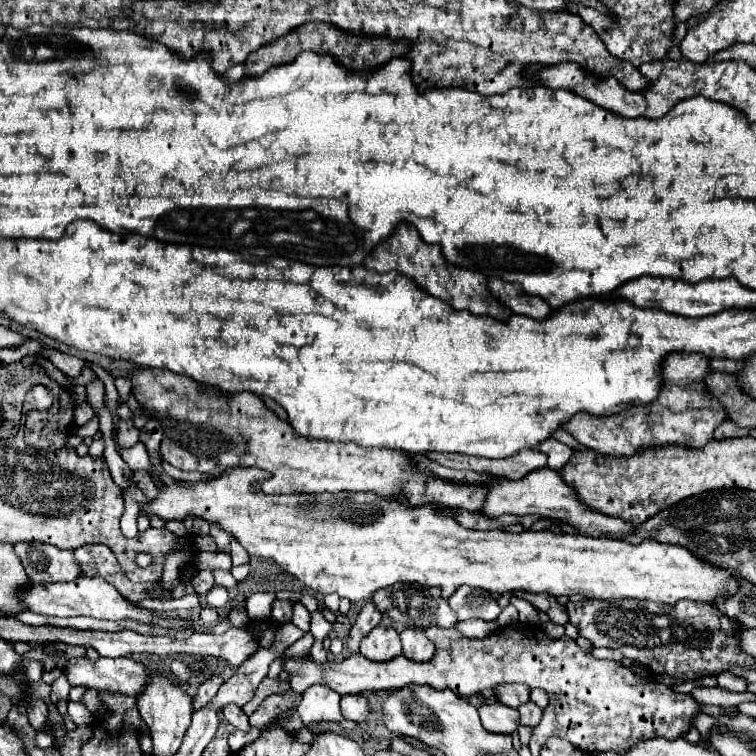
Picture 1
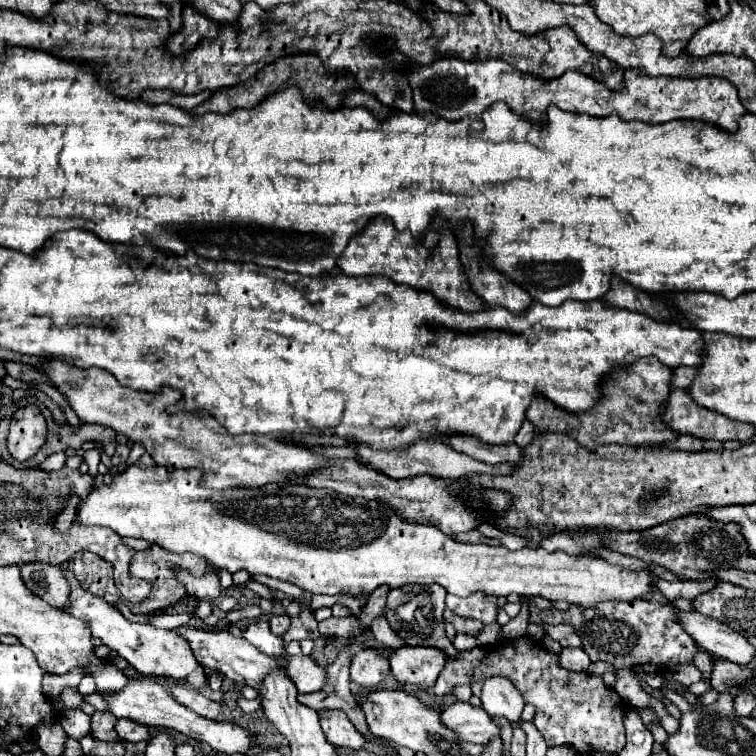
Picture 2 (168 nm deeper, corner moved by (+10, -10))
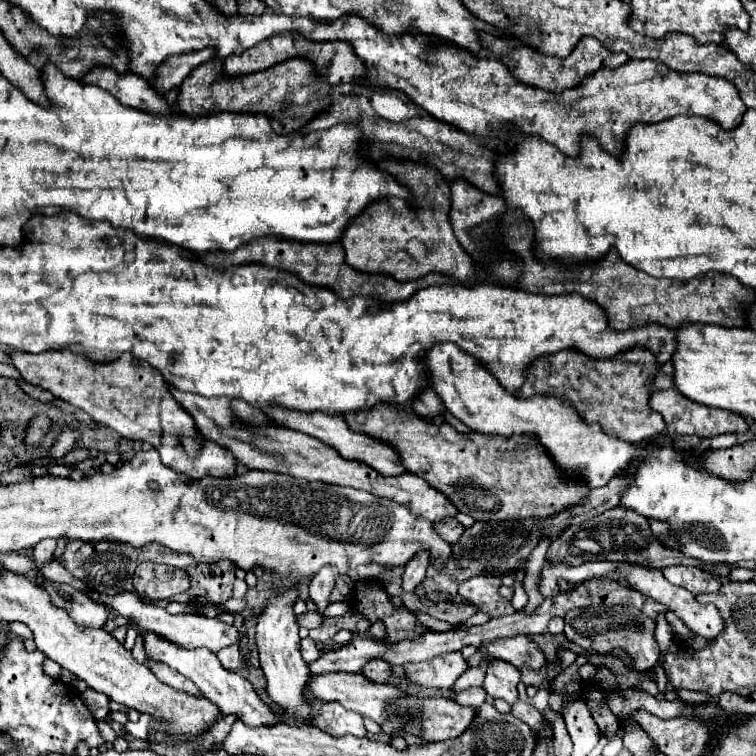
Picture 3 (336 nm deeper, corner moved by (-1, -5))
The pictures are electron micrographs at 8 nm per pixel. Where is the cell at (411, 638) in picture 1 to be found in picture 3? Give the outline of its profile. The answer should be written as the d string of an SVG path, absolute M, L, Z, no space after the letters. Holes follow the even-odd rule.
M451 652L445 656L435 656L423 662L407 662L405 674L411 682L423 688L445 690L467 670L467 662L461 652Z

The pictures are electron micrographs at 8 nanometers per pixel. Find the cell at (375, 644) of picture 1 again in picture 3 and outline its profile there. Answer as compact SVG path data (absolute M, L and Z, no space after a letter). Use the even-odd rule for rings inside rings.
M371 660L367 662L367 666L363 668L363 676L369 678L371 682L379 682L379 684L385 684L389 682L391 678L391 664L389 662L383 662L383 660Z

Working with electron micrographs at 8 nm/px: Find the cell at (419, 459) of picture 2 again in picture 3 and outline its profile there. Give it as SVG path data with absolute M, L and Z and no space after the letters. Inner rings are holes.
M267 410L267 414L279 424L279 426L285 426L285 428L291 428L291 430L299 430L303 434L309 434L321 442L325 442L327 446L333 446L343 458L347 460L357 460L357 462L365 462L367 466L379 470L379 474L387 474L387 476L399 476L405 472L405 466L401 462L401 456L397 454L397 450L393 446L389 446L387 442L379 440L379 438L373 438L369 434L359 434L359 432L353 432L345 418L331 418L329 414L295 414L293 410Z

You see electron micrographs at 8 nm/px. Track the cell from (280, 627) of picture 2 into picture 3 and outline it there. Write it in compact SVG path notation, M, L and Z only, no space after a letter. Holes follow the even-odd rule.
M305 612L305 614L301 614L301 616L297 616L297 624L299 626L303 626L303 628L319 628L321 626L321 620L323 618L319 618L319 614L315 614L315 612Z

